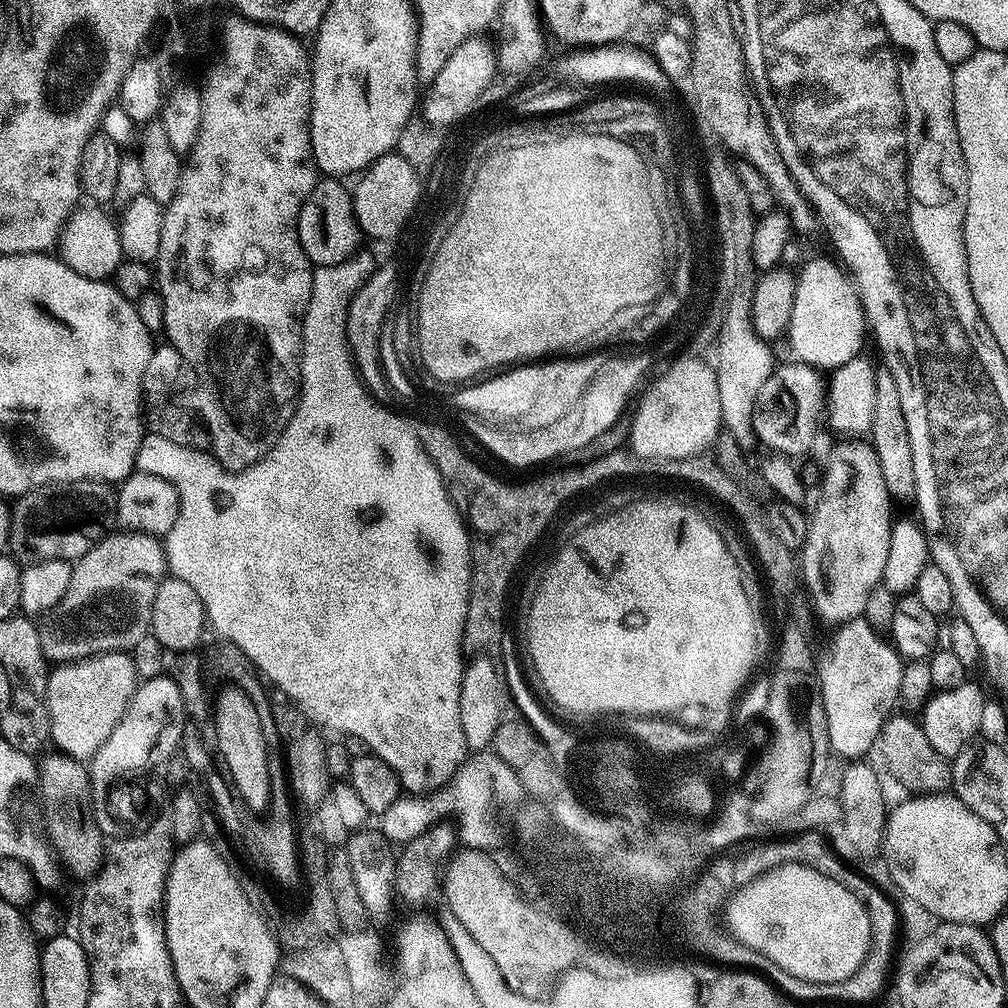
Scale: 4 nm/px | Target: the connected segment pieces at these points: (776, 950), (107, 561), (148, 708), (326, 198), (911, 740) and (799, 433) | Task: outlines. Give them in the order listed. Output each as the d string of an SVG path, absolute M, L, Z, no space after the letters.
M777 864L776 867L769 868L768 871L760 876L755 876L748 884L741 884L737 887L727 897L727 906L728 909L725 910L724 908L722 915L724 914L725 918L728 919L729 929L727 928L727 931L730 933L733 941L736 942L737 940L749 953L759 955L761 961L767 962L769 960L774 966L773 969L785 972L786 974L794 974L794 978L802 978L806 982L814 982L815 984L841 984L842 981L853 976L858 970L858 966L864 960L864 955L868 952L868 945L872 942L872 920L864 904L854 898L854 894L850 894L846 890L846 886L834 882L834 878L830 878L826 874L818 874L818 870L810 870L801 864Z
M120 530L98 541L82 559L72 564L70 586L66 586L66 594L62 594L60 601L49 612L45 612L39 621L44 659L61 666L75 660L87 660L89 656L97 656L103 652L131 650L150 632L154 594L158 594L158 586L165 576L164 545L157 537Z
M167 674L141 679L137 683L136 692L126 706L126 714L122 714L118 726L114 726L114 734L106 738L98 754L94 754L86 764L88 781L92 787L92 813L96 815L101 828L108 830L113 827L108 809L109 791L127 772L144 774L148 764L159 769L170 757L177 755L179 748L176 747L184 736L184 724L186 728L184 699L178 686Z
M336 178L317 179L314 190L310 190L310 198L300 211L298 218L298 234L302 242L302 250L306 250L308 260L313 266L334 266L349 260L357 251L356 243L362 240L362 233L356 225L356 215L352 209L352 192L349 185Z
M889 715L885 720L880 739L878 753L884 759L888 772L905 788L905 793L912 796L938 796L947 793L952 786L952 765L934 746L930 746L930 738L926 738L923 727L916 724L909 715Z
M799 362L781 363L773 367L766 386L758 390L752 410L752 431L773 453L797 458L812 448L816 431L826 412L826 380L817 369Z

